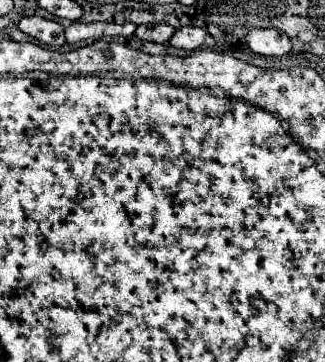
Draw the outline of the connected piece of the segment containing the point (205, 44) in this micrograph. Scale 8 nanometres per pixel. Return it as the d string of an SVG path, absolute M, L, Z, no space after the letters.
M180 27L172 39L170 39L170 45L174 47L180 47L180 49L208 49L208 47L214 47L214 37L206 31L206 29L200 29L200 27Z

